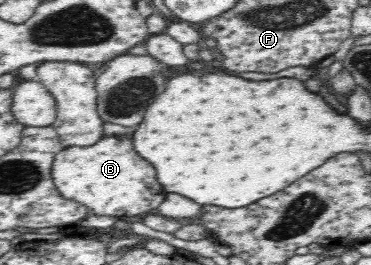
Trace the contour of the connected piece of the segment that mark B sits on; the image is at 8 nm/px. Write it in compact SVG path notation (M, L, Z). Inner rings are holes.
M103 136L97 144L64 147L55 158L52 176L63 197L76 200L98 216L139 216L159 208L165 200L163 186L155 178L155 168L143 160L129 136Z

